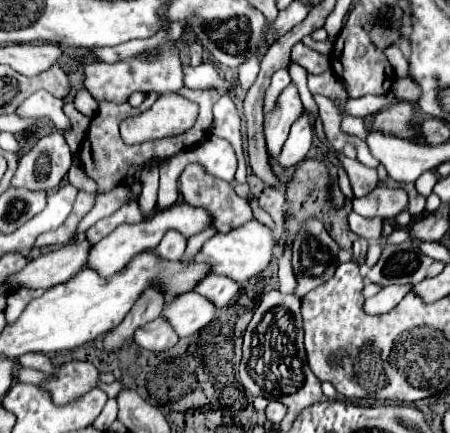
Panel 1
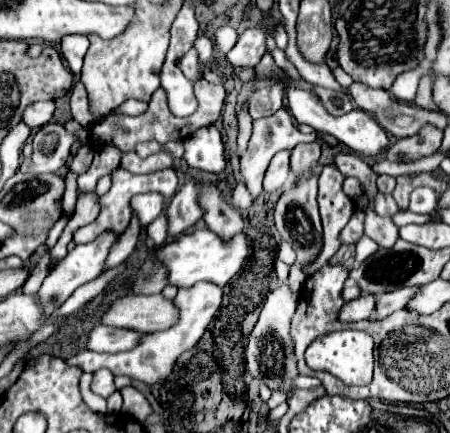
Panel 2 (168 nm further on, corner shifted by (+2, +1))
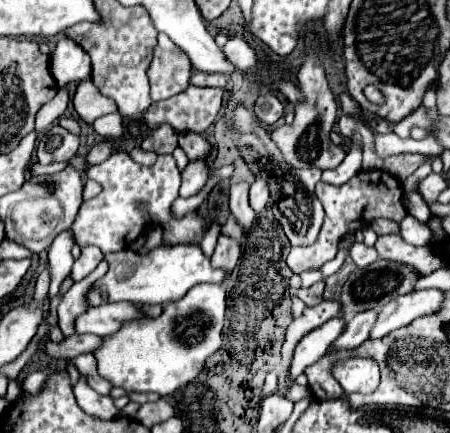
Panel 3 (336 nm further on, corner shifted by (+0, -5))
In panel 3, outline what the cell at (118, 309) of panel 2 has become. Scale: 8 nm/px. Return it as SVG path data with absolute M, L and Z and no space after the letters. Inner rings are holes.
M100 304L92 306L82 312L74 320L74 330L78 334L94 334L94 336L108 336L114 334L124 320L132 320L144 316L134 304Z

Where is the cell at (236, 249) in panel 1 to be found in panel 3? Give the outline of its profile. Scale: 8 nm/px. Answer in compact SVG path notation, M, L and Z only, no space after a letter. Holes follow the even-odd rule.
M158 246L152 252L140 256L132 250L120 250L106 254L108 272L86 294L88 306L104 302L132 302L132 304L166 304L182 298L192 286L200 282L224 282L224 272L214 270L210 260L198 246Z

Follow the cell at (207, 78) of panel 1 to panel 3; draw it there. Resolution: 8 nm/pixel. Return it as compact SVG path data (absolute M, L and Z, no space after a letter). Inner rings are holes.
M158 34L158 42L152 52L152 60L148 66L150 80L150 96L154 102L170 98L190 84L190 66L188 58L176 52L174 42L166 38L166 34Z

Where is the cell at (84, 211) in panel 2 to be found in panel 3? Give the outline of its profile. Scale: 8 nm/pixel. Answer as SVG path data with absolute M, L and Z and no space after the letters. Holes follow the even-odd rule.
M44 270L38 276L38 282L36 282L36 292L34 292L34 299L36 301L40 302L48 294L48 284L50 284L50 274L48 274L48 270Z

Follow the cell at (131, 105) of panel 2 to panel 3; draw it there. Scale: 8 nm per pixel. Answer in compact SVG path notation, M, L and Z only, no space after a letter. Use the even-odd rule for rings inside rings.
M120 112L102 116L102 118L98 118L92 126L94 126L94 130L98 132L98 136L104 138L104 140L118 140L118 138L122 138L122 134L126 132L124 118L122 118Z

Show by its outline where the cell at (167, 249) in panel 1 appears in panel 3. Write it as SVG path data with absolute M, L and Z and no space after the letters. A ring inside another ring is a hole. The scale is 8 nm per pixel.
M190 160L188 166L180 172L182 174L182 186L180 186L180 196L188 198L200 192L200 188L208 180L208 162L206 160Z

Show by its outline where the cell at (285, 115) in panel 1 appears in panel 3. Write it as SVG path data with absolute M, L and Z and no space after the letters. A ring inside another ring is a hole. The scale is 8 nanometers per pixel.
M236 184L230 188L230 214L236 218L236 222L242 226L244 232L254 224L256 218L246 196L248 196L248 184Z

